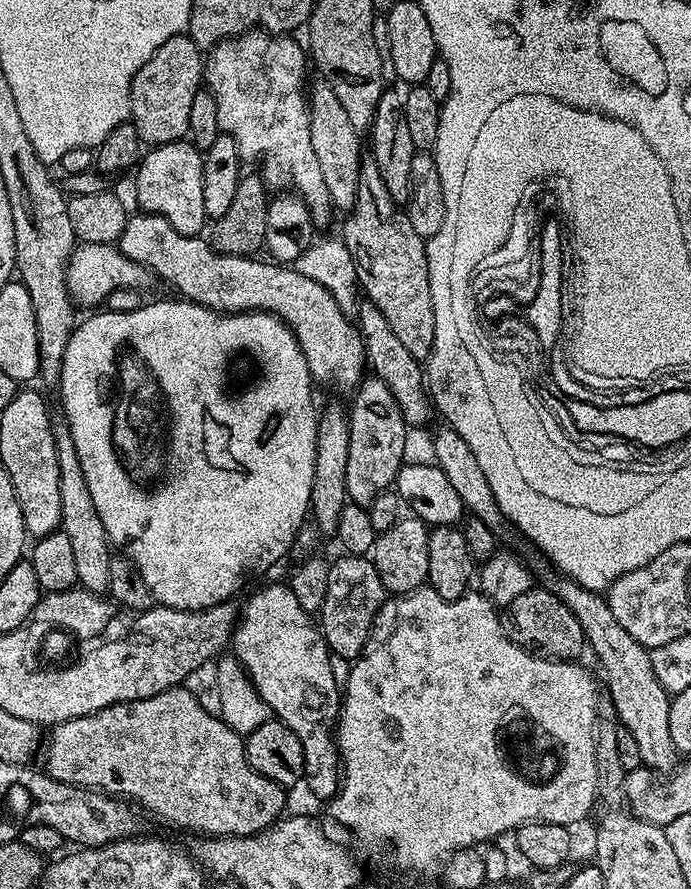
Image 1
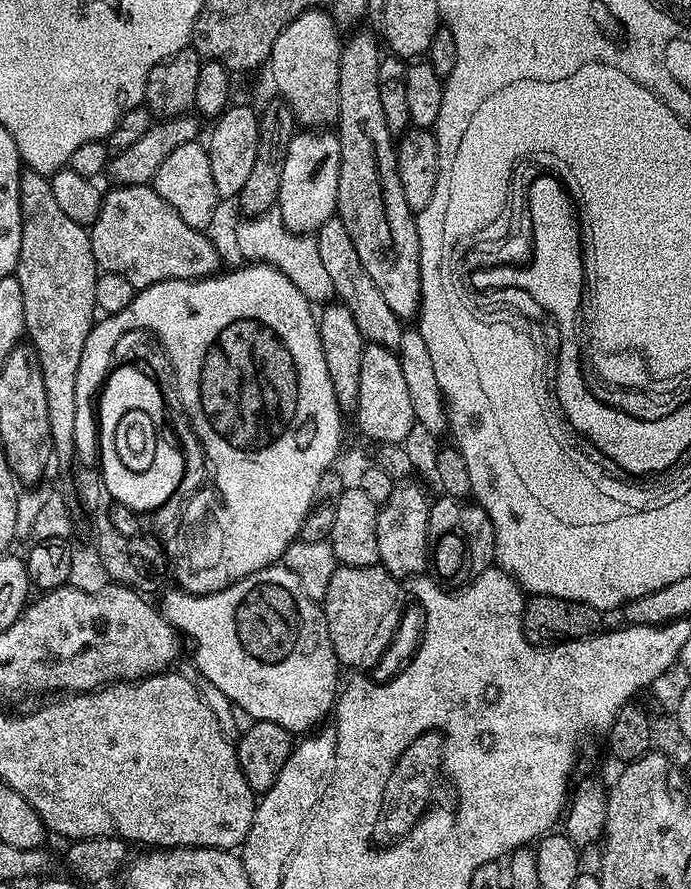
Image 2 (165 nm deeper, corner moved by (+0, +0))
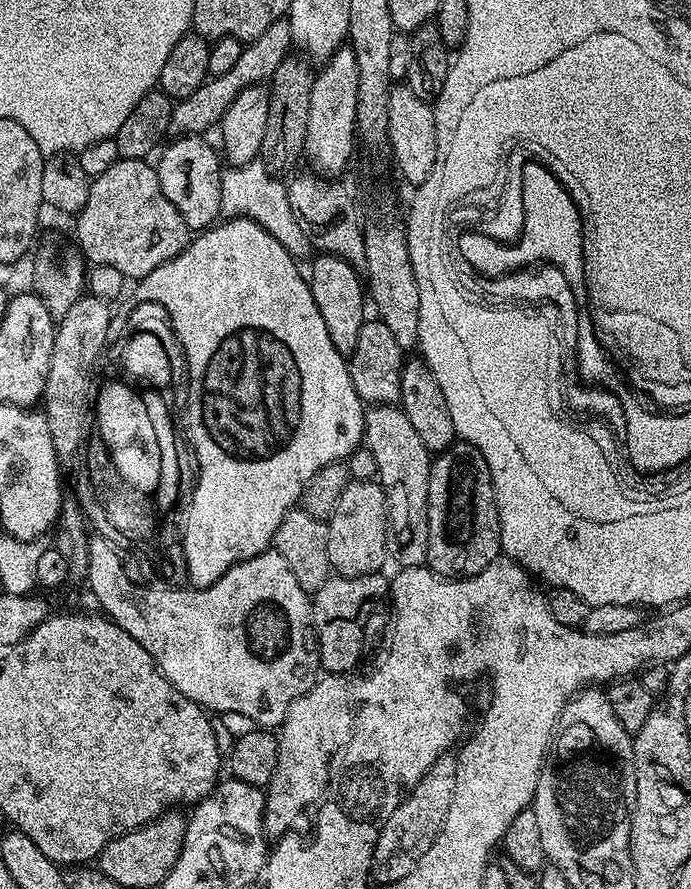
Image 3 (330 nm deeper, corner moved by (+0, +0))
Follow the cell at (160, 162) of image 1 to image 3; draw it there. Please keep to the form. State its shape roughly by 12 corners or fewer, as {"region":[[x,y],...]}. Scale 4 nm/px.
{"region":[[203,135],[173,139],[154,164],[189,230],[221,215],[222,160]]}

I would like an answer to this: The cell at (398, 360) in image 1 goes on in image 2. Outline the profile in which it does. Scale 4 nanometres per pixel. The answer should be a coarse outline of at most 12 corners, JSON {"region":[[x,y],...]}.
{"region":[[339,218],[314,237],[335,299],[369,344],[399,349],[405,325]]}

